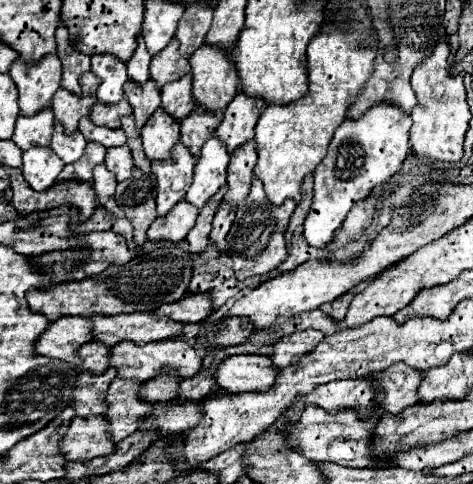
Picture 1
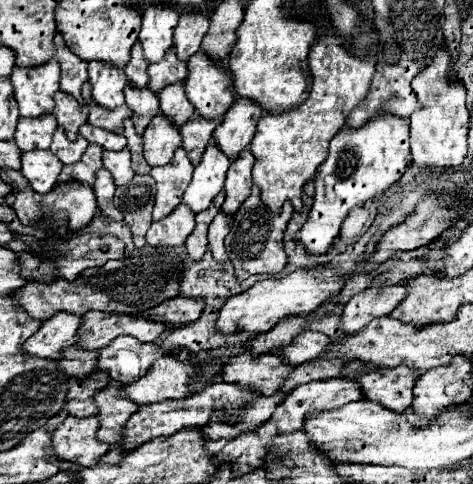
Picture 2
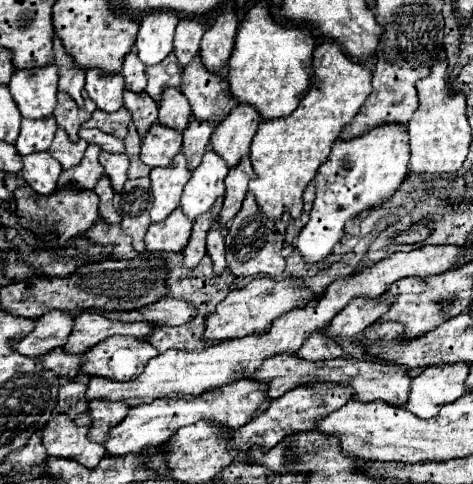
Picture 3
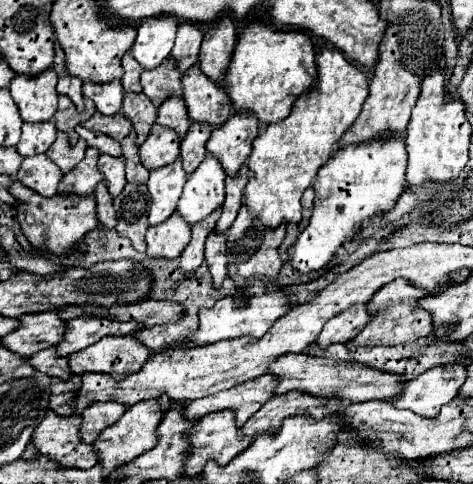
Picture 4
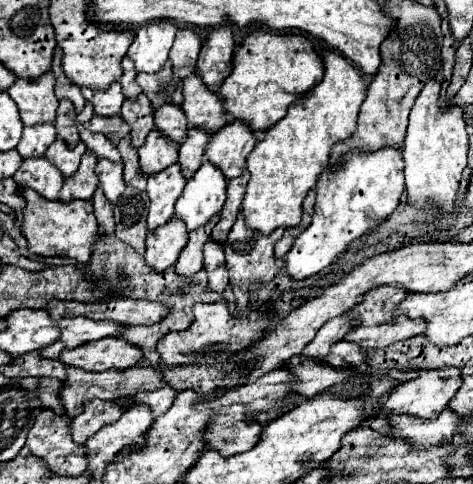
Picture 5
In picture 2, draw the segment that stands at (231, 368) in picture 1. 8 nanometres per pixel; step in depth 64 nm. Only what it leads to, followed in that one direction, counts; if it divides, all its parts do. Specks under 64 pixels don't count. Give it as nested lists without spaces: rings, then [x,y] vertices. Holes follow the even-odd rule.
[[[248,352],[232,356],[222,368],[222,380],[238,384],[240,388],[252,388],[264,396],[272,396],[294,366],[284,366],[280,356],[264,354],[252,356]]]

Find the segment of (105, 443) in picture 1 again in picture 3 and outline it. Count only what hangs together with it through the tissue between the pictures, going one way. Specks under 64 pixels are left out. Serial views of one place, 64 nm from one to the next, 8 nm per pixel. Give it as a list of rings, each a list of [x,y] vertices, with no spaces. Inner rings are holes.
[[[54,414],[52,420],[44,426],[44,448],[50,456],[76,460],[86,468],[96,468],[96,464],[104,458],[104,444],[96,444],[88,440],[88,428],[92,418],[88,414],[80,414],[74,420],[66,414]]]

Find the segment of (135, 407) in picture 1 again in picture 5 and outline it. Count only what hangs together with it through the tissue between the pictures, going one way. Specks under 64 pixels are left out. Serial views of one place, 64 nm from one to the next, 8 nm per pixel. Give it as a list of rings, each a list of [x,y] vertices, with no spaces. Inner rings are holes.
[[[92,400],[92,404],[86,404],[84,412],[78,414],[70,428],[72,436],[76,438],[78,444],[84,444],[90,436],[94,436],[100,428],[116,422],[122,416],[122,406],[116,402],[104,402],[104,400]]]

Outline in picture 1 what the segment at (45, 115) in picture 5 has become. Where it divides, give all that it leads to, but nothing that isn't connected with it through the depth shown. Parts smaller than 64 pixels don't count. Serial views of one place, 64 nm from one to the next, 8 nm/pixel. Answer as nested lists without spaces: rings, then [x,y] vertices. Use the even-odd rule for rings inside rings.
[[[46,54],[40,62],[34,64],[16,58],[8,74],[16,82],[20,92],[20,112],[36,114],[50,106],[54,92],[60,88],[62,64],[58,54]]]

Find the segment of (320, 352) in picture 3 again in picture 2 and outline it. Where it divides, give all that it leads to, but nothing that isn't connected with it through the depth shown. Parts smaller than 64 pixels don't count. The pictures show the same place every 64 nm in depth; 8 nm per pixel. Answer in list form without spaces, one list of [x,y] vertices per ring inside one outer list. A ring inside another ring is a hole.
[[[304,330],[300,336],[296,336],[284,350],[282,350],[282,360],[284,364],[302,364],[308,360],[314,360],[316,356],[320,356],[322,350],[326,350],[326,334],[322,332],[314,332],[314,330]]]

